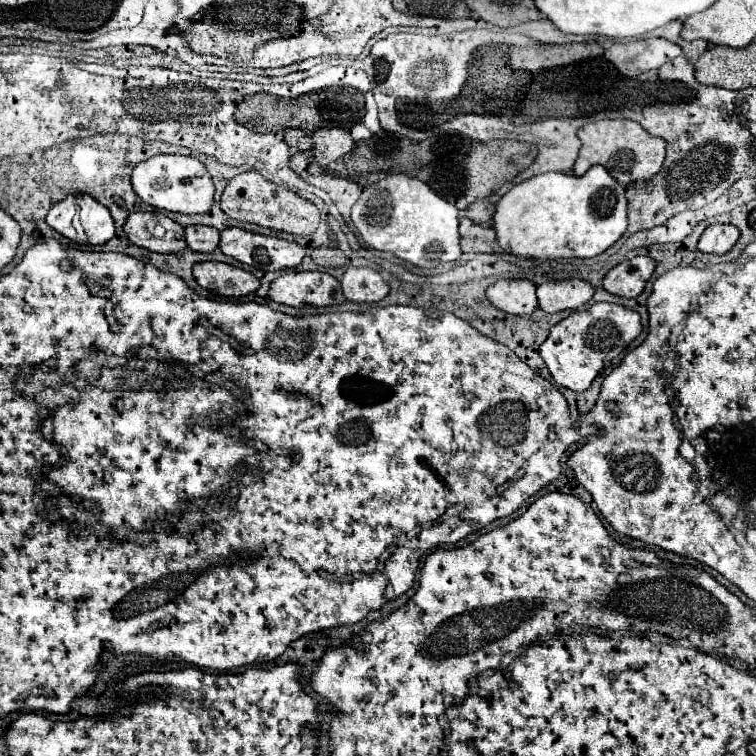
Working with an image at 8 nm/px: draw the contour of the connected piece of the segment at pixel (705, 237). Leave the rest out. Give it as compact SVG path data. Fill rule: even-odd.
M711 225L703 231L697 249L703 253L723 255L727 253L739 239L739 229L733 225Z

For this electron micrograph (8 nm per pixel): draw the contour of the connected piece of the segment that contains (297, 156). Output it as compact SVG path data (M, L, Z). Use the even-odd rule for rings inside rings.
M297 151L297 153L293 153L293 157L289 159L289 167L291 167L291 171L295 171L295 173L299 175L299 173L309 165L311 157L313 157L311 151Z

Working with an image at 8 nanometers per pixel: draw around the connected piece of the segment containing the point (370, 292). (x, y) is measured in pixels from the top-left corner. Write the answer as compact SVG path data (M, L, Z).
M347 267L341 289L345 299L353 303L379 303L389 293L389 285L383 281L381 273L369 267Z

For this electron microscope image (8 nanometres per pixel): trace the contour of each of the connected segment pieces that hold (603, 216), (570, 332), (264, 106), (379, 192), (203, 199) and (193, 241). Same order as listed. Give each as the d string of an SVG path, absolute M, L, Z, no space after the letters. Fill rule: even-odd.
M595 165L585 175L543 173L511 187L499 201L493 215L497 243L505 253L527 259L589 259L609 249L627 229L627 199L625 189L613 181L605 167ZM525 217L531 217L529 235L525 239Z
M595 303L587 311L573 313L553 325L549 337L539 347L539 355L557 385L563 385L571 391L585 391L603 371L605 363L621 355L627 345L639 337L639 333L641 319L637 311L625 309L615 303Z
M337 87L337 89L307 93L297 99L281 99L281 97L267 95L267 93L251 95L243 103L237 105L235 121L257 133L277 133L287 127L303 129L305 133L313 133L319 127L341 127L341 129L349 131L353 125L361 123L363 115L365 115L363 93L353 87Z
M397 173L363 189L351 209L351 221L367 247L387 251L415 267L433 269L443 261L457 261L461 257L457 213L455 205L447 203L423 181Z
M155 155L147 161L141 161L131 175L133 191L151 207L175 211L175 213L207 213L213 205L213 181L205 165L187 155Z
M189 225L185 227L185 241L191 251L211 253L219 245L219 231L205 225Z

